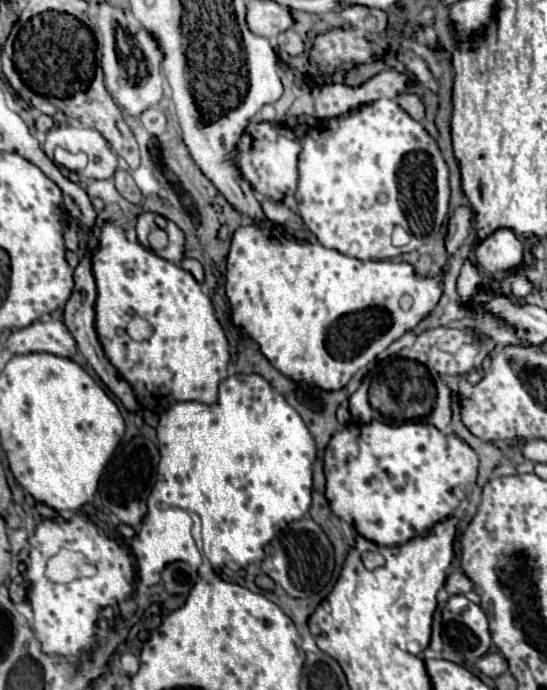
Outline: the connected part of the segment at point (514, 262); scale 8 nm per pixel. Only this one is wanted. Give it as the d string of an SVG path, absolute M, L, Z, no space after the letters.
M498 230L476 250L476 262L490 274L506 274L524 262L524 244L512 230Z

